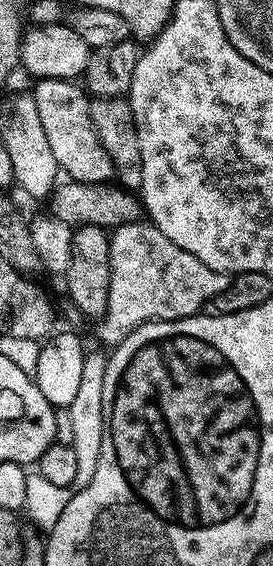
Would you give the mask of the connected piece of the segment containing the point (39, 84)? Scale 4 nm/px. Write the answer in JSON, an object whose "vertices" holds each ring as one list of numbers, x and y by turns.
{"vertices":[[38,79,33,84,32,96,38,105,44,135,52,147,52,155,56,155,59,170,69,180,80,183,104,185,113,182,116,177,114,164,96,135,96,127,92,127,91,98,84,92,83,86,73,80,56,79]]}

